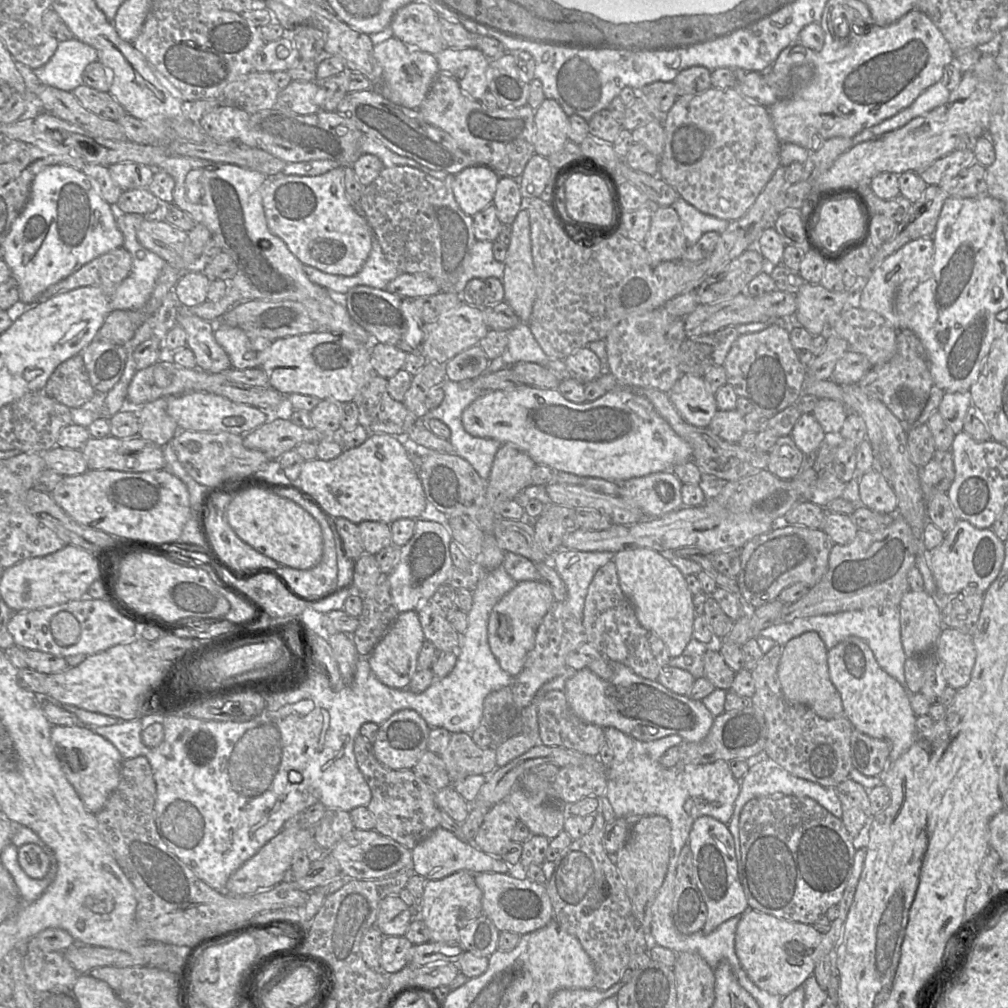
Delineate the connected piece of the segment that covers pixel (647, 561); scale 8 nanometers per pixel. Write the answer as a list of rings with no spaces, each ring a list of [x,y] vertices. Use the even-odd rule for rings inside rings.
[[[649,548],[623,549],[616,552],[612,560],[617,568],[620,588],[633,606],[640,625],[656,634],[664,642],[671,658],[681,655],[692,638],[695,618],[693,595],[681,571],[665,555]]]

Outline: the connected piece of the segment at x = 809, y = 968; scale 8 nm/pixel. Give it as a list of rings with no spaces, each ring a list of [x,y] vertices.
[[[867,847],[855,851],[849,880],[837,904],[838,916],[831,922],[826,934],[818,933],[813,925],[776,918],[755,910],[747,910],[740,916],[735,933],[735,953],[747,976],[757,987],[783,998],[814,975],[814,968],[820,959],[835,951],[854,899],[866,852]]]

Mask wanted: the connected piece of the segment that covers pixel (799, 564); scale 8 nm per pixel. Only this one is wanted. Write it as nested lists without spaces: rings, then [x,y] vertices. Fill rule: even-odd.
[[[787,525],[784,527],[773,528],[771,531],[762,535],[759,535],[753,538],[752,540],[750,540],[749,542],[747,542],[740,551],[741,552],[741,567],[736,577],[740,594],[746,607],[748,609],[755,609],[771,601],[774,601],[778,599],[778,596],[782,590],[784,590],[788,586],[795,583],[804,583],[809,588],[814,587],[816,584],[818,584],[821,581],[821,579],[823,578],[823,576],[826,574],[828,570],[828,560],[829,560],[829,555],[833,545],[834,543],[832,542],[832,540],[822,529],[813,529],[813,528],[808,528],[808,527],[799,526],[799,525]]]

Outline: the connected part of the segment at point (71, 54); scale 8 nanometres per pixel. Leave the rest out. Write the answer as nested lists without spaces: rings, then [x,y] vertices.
[[[73,38],[59,41],[50,60],[33,71],[42,85],[73,92],[83,84],[86,66],[94,61],[98,61],[96,49]]]

